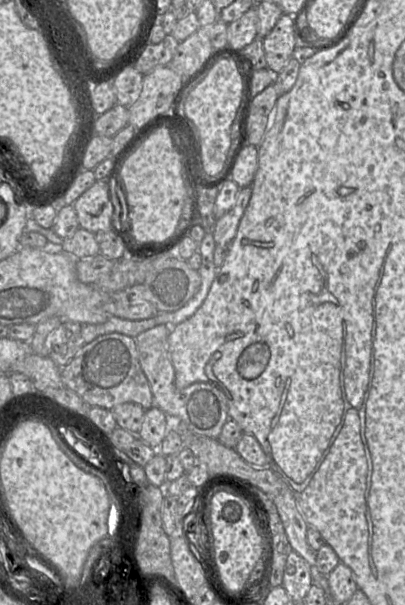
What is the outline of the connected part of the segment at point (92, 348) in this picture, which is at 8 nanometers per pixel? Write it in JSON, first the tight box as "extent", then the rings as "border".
{"extent":[61,332,154,410],"border":[[[113,332],[98,336],[84,344],[61,368],[64,386],[79,395],[87,406],[108,410],[123,403],[135,403],[144,410],[154,405],[150,384],[141,368],[135,338]]]}

